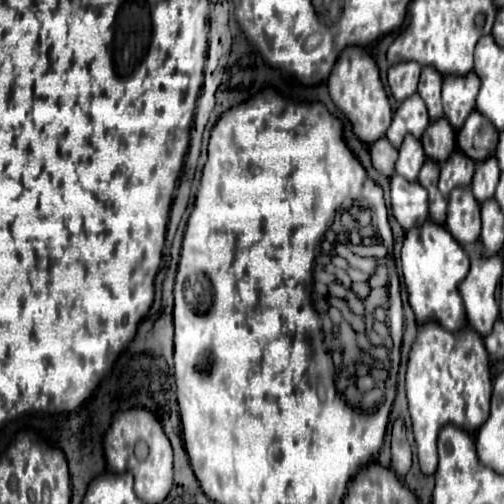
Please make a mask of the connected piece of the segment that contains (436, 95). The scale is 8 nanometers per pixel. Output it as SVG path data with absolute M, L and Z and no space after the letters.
M430 66L422 68L422 76L420 76L420 84L418 84L418 94L420 94L420 98L428 106L430 122L436 122L436 120L442 118L442 100L440 100L442 80L444 78L434 68L430 68Z

